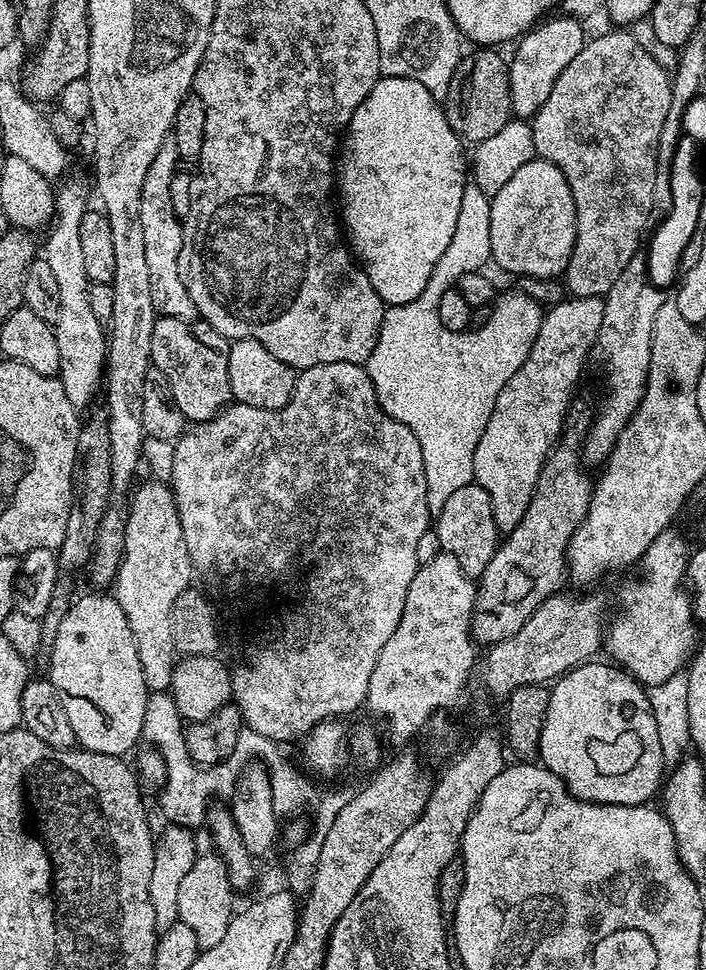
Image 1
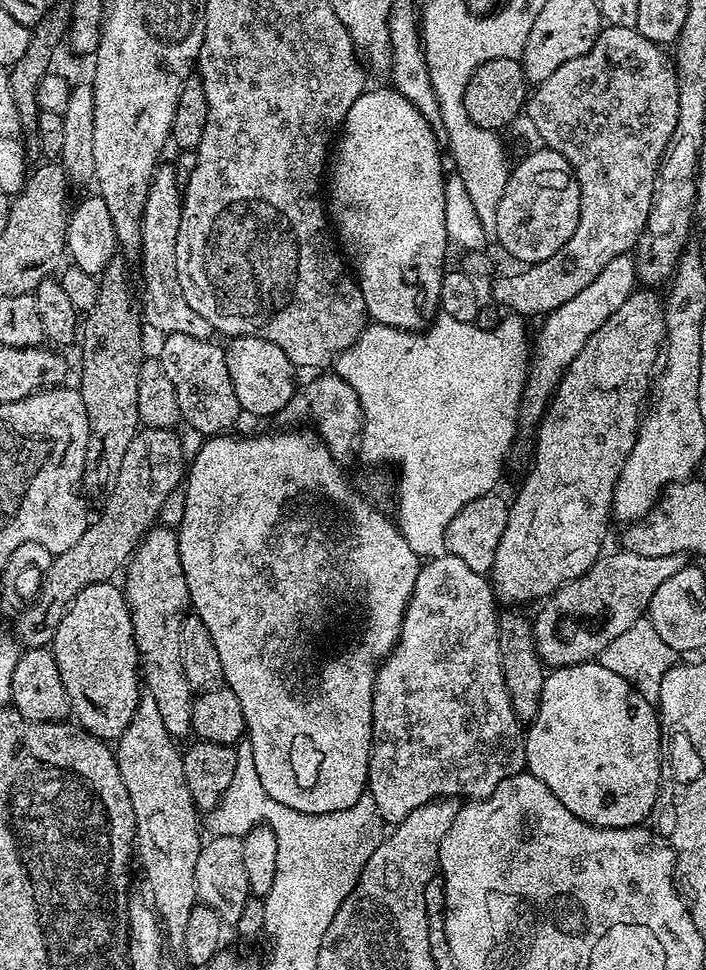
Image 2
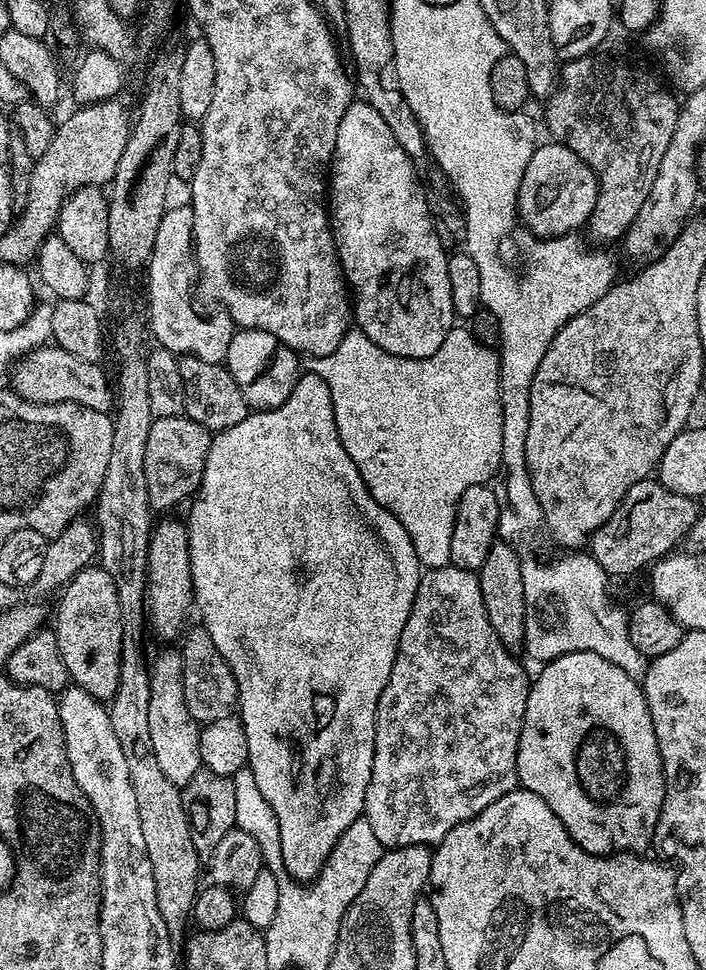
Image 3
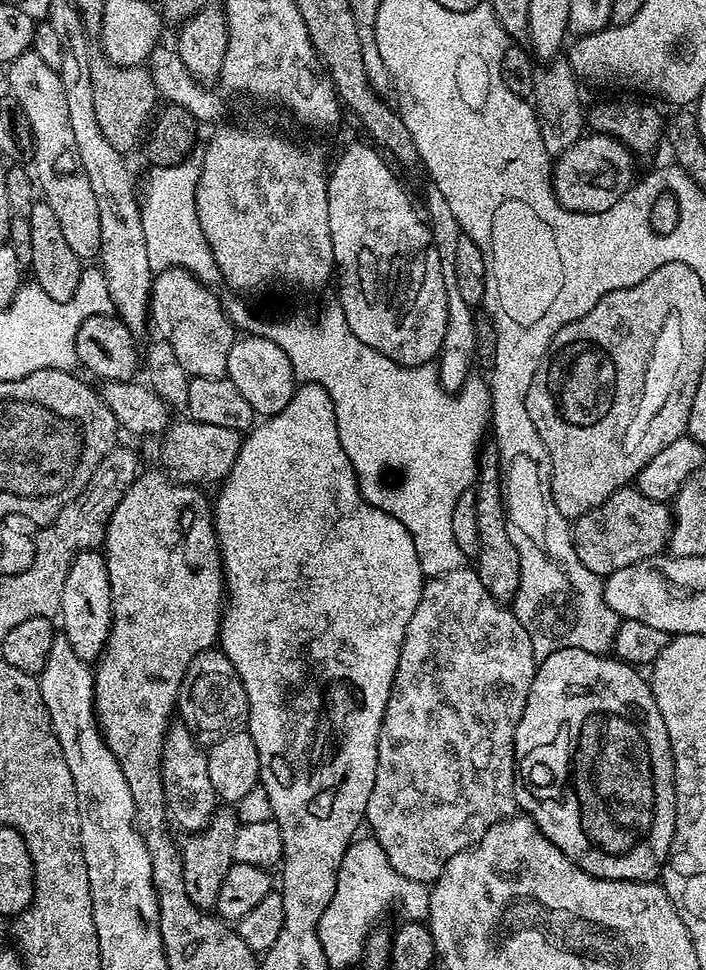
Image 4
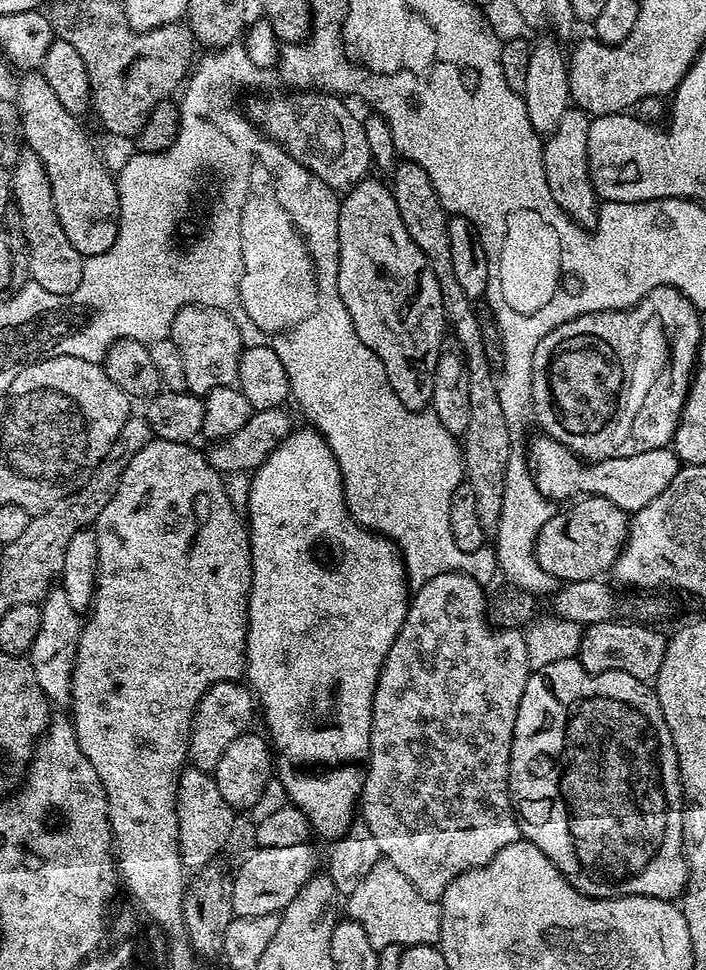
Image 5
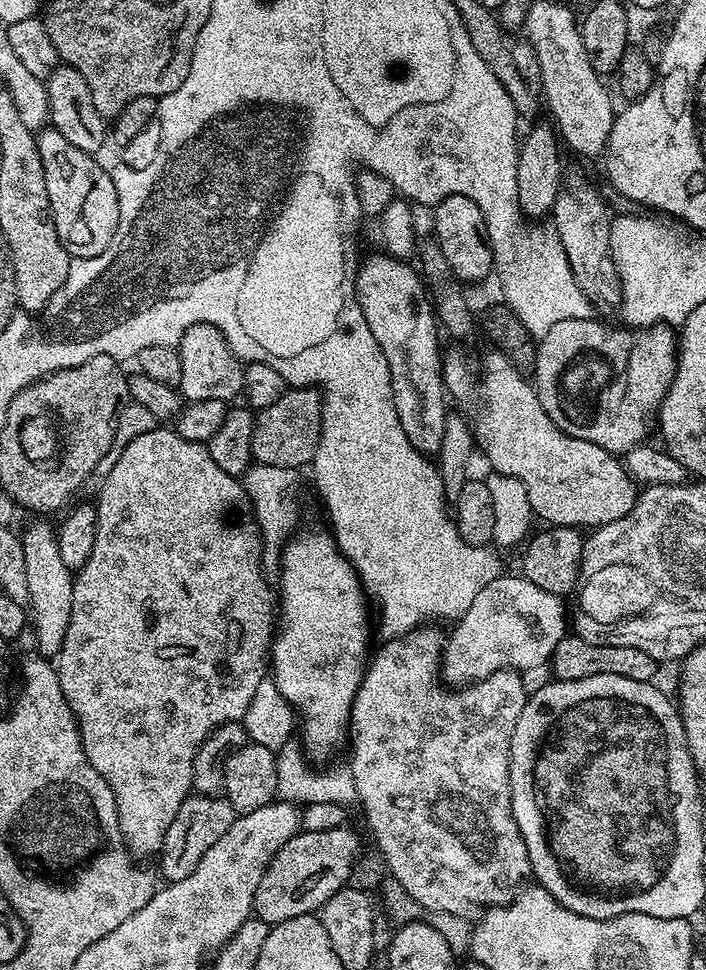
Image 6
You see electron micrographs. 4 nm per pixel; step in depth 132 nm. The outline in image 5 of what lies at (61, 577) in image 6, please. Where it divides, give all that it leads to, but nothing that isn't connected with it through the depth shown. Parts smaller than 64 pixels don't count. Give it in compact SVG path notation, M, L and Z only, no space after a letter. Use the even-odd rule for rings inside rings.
M56 586L44 597L40 604L42 622L38 625L38 638L34 638L32 651L26 659L32 663L34 678L38 678L38 686L47 694L53 705L60 704L72 695L72 671L78 654L80 629L82 627L81 613L70 606L64 589Z

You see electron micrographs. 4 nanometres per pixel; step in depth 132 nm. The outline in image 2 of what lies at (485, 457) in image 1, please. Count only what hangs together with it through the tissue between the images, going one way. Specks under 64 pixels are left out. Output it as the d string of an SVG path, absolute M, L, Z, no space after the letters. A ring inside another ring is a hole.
M625 254L618 258L613 258L609 264L604 267L602 274L586 286L586 290L581 290L579 294L574 294L570 302L562 302L558 310L549 312L543 317L540 333L535 333L534 347L530 352L530 363L528 365L528 380L524 384L524 393L520 399L520 419L526 425L535 426L539 424L548 408L548 402L552 395L556 393L556 387L564 371L578 358L578 350L586 346L590 334L626 302L632 293L637 291L638 281L636 279L636 261L631 255Z

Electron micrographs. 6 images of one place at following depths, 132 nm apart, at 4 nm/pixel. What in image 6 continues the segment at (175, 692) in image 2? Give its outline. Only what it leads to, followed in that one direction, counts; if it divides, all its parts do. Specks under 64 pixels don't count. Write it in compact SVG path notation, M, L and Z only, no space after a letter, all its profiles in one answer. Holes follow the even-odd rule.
M189 794L182 806L178 806L178 814L174 814L174 822L170 822L158 853L160 872L165 876L163 879L171 882L187 878L198 867L198 862L202 862L206 850L210 850L226 830L230 830L236 817L236 812L223 795Z

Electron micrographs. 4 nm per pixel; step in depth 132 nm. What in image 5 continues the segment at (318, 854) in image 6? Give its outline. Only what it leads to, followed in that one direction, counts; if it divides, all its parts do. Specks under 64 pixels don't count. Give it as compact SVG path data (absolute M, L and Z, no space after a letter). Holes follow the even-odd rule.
M311 843L298 846L276 846L274 848L257 847L240 864L240 869L235 869L232 877L232 915L233 916L257 916L258 914L279 914L283 912L290 902L306 886L310 877L317 875L316 852Z

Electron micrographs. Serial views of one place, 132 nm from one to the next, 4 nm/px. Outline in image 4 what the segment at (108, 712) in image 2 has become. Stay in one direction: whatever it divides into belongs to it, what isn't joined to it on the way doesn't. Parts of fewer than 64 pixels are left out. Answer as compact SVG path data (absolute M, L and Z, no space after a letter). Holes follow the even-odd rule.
M103 551L83 552L74 558L70 574L66 574L66 586L62 586L58 624L62 635L70 642L70 646L74 646L74 654L78 654L78 658L89 662L99 660L104 653L112 625L110 574Z

